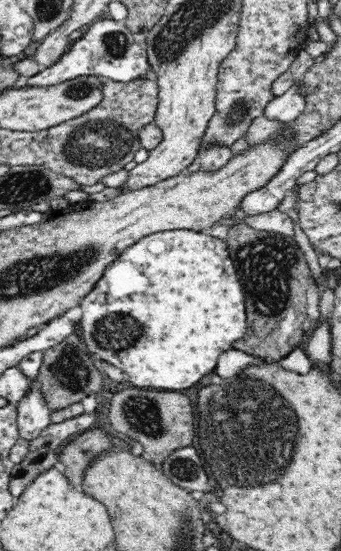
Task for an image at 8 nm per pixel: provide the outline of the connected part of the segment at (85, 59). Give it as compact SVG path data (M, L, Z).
M97 19L96 23L88 27L86 33L71 42L70 47L63 52L55 64L29 77L26 86L46 87L82 75L95 75L124 83L133 79L152 77L147 52L142 51L132 35L132 31L126 28L125 21Z

